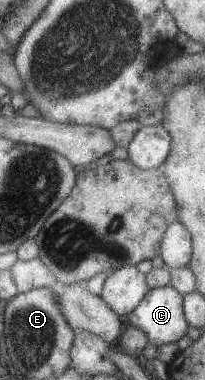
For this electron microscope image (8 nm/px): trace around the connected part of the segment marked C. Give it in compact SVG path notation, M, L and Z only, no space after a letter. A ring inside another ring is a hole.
M170 285L149 288L124 321L125 325L140 329L155 346L181 339L188 325L182 310L182 295Z

